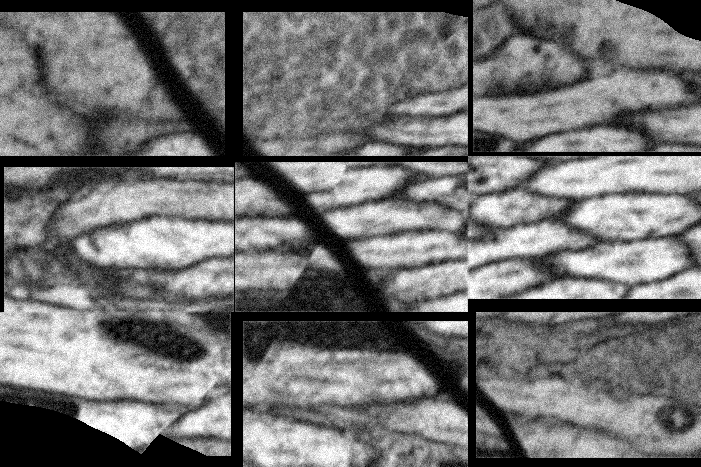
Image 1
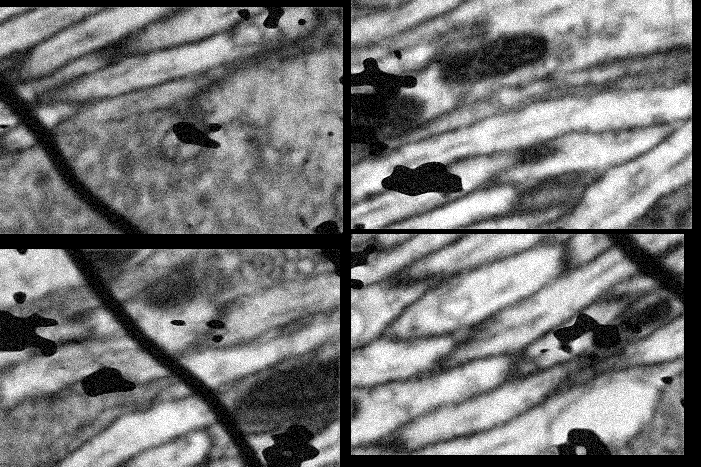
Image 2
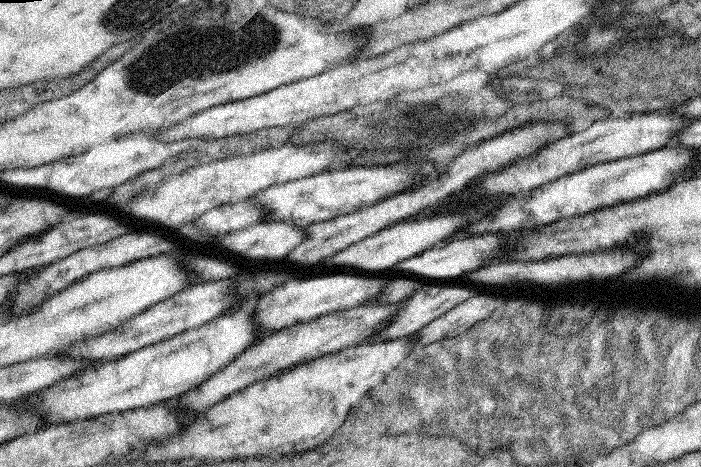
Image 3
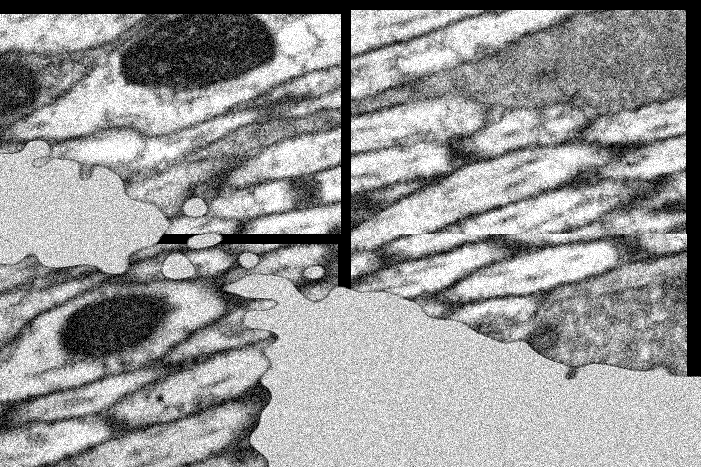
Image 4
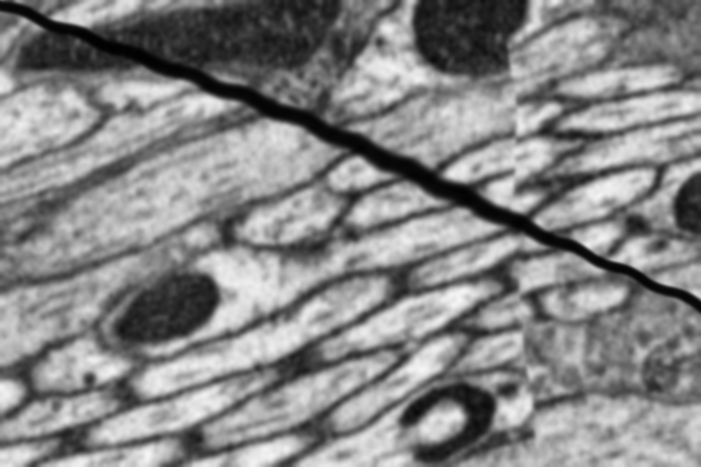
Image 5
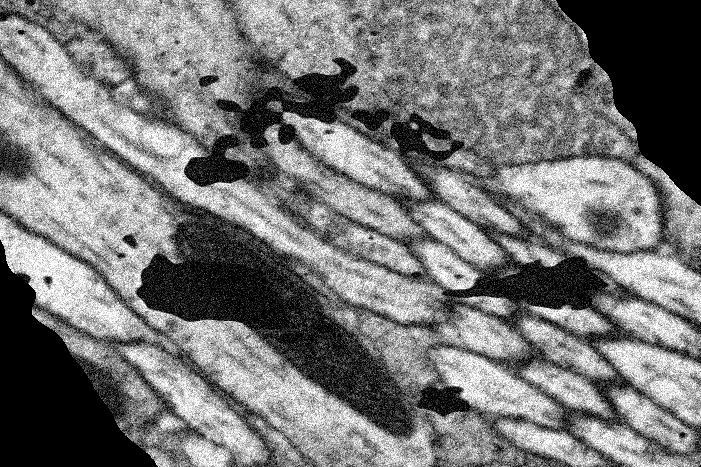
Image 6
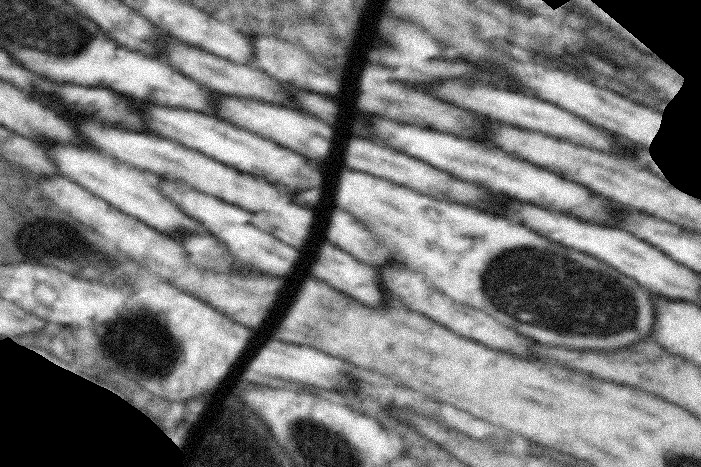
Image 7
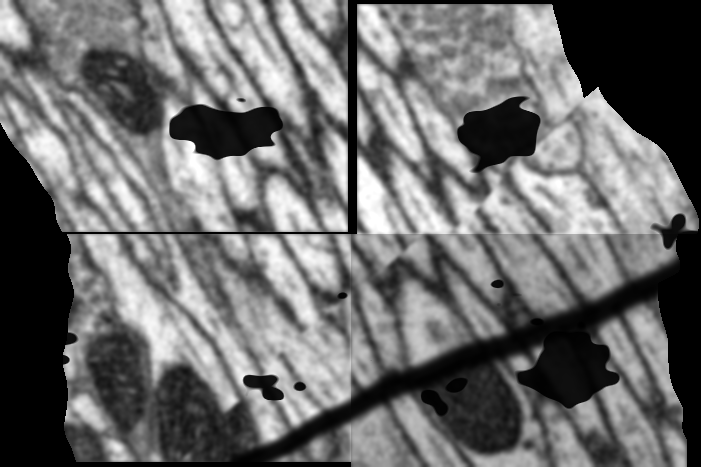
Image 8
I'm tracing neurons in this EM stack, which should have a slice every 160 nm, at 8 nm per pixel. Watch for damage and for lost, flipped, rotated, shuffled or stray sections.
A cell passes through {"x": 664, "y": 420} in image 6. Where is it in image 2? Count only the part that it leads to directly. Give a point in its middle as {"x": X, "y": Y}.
{"x": 473, "y": 298}

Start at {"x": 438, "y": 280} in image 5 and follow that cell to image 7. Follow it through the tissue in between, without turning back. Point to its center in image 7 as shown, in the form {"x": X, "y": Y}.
{"x": 356, "y": 153}

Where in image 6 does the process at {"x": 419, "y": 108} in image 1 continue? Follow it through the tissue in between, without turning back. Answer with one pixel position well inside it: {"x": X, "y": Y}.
{"x": 609, "y": 202}

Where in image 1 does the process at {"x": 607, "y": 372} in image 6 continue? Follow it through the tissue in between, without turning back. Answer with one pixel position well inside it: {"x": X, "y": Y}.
{"x": 503, "y": 208}

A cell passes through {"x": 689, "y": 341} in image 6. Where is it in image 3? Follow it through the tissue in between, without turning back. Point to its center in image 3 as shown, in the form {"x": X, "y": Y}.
{"x": 287, "y": 306}

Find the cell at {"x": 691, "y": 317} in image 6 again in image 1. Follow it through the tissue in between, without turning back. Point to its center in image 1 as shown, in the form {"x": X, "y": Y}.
{"x": 519, "y": 116}

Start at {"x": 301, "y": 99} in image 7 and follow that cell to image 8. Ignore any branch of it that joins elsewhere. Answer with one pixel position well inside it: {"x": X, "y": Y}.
{"x": 535, "y": 277}

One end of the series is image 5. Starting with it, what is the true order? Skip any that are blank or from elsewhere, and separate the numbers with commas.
5, 7, 8, 4, 3, 2, 1, 6

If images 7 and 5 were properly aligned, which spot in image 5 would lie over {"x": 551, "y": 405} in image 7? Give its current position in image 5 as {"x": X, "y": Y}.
{"x": 88, "y": 220}

